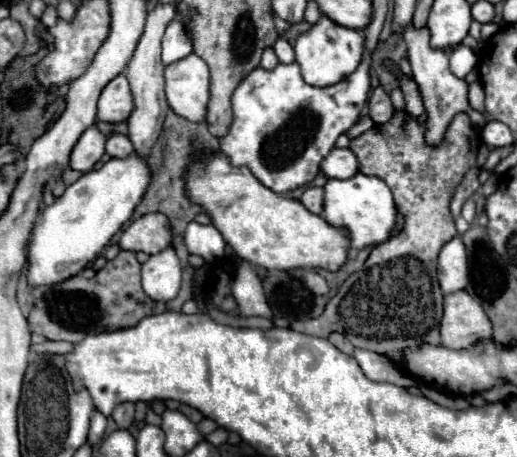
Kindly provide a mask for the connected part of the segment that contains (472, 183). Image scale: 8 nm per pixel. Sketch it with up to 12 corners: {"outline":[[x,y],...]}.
{"outline":[[474,169],[456,187],[450,213],[460,217],[462,203],[480,187]]}

